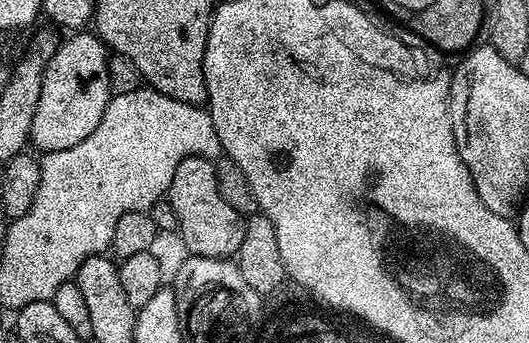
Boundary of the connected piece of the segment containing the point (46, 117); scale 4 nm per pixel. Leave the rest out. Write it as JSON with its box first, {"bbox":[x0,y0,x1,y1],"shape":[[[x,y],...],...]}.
{"bbox":[30,33,113,153],"shape":[[[75,33],[70,37],[72,39],[64,38],[60,42],[57,53],[52,57],[51,62],[48,63],[45,69],[45,77],[43,78],[43,84],[41,85],[41,101],[37,101],[37,113],[33,113],[33,125],[31,126],[30,142],[36,143],[40,147],[40,152],[46,153],[49,151],[60,151],[61,149],[73,149],[73,145],[78,145],[80,141],[85,141],[85,137],[89,137],[89,133],[93,133],[93,129],[97,129],[97,125],[101,121],[101,117],[105,113],[107,108],[107,102],[111,100],[113,94],[111,90],[111,78],[109,76],[109,51],[105,46],[102,39],[98,34],[90,33],[91,35],[85,35],[87,33]]]}

